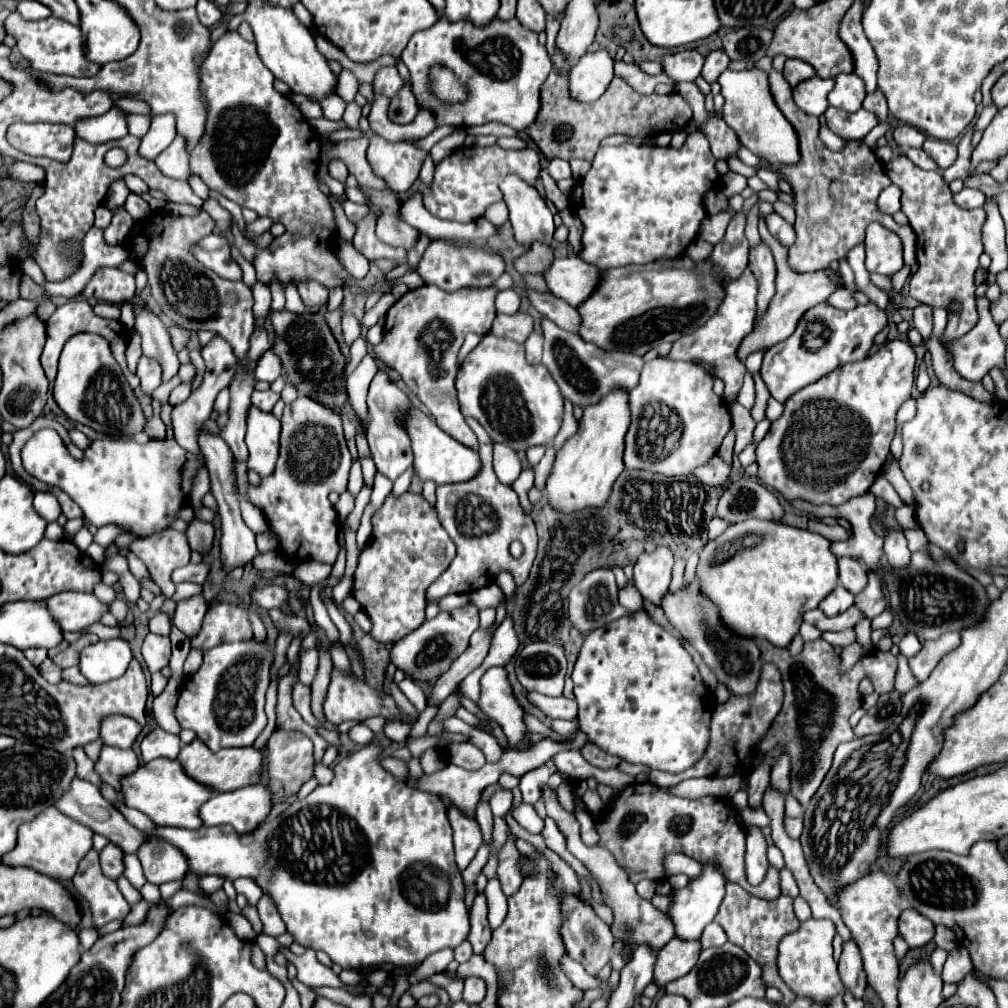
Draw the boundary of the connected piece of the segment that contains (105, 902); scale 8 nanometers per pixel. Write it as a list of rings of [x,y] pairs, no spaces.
[[[91,849],[79,863],[79,871],[73,877],[73,887],[79,897],[87,901],[95,927],[103,927],[109,921],[123,919],[131,909],[131,905],[117,889],[117,883],[103,875],[99,853],[95,849]]]

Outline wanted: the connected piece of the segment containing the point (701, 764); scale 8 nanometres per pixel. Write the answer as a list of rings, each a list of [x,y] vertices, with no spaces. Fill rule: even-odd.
[[[765,663],[761,671],[761,679],[757,691],[749,695],[749,701],[739,701],[739,697],[729,697],[729,701],[721,703],[713,711],[711,729],[709,729],[709,745],[705,755],[689,769],[681,773],[667,773],[667,771],[649,771],[649,781],[659,787],[671,787],[691,777],[727,777],[727,775],[749,775],[753,771],[753,747],[769,729],[769,723],[775,719],[777,711],[781,709],[783,699],[783,685],[781,673],[773,663]]]

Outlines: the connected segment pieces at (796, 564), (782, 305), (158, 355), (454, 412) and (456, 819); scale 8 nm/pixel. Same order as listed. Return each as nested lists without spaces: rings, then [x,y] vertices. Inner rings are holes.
[[[747,519],[745,523],[729,525],[723,535],[705,545],[697,565],[697,583],[701,583],[701,591],[717,603],[721,619],[737,633],[767,639],[775,647],[787,647],[799,631],[799,615],[815,609],[819,601],[837,587],[837,557],[829,547],[829,539],[807,529],[777,521]],[[749,535],[757,537],[755,545],[741,547],[739,551],[739,539],[747,539]],[[717,547],[729,547],[733,555],[729,555],[725,563],[713,563]],[[733,563],[753,563],[753,571],[733,571]]]
[[[759,217],[759,233],[763,243],[771,249],[775,263],[777,263],[777,293],[773,297],[773,303],[769,305],[769,311],[755,323],[753,331],[743,339],[741,347],[739,347],[739,359],[745,361],[745,357],[757,349],[765,349],[765,347],[773,347],[779,341],[785,341],[793,329],[797,327],[797,323],[801,321],[801,317],[815,305],[827,301],[827,297],[837,291],[841,285],[837,281],[837,273],[831,269],[823,269],[823,271],[813,271],[813,273],[795,273],[789,269],[789,265],[785,263],[787,257],[787,249],[779,247],[779,243],[775,241],[773,235],[769,235],[765,219]]]
[[[135,311],[135,329],[141,333],[143,339],[143,355],[159,361],[163,369],[163,383],[173,379],[179,369],[179,359],[171,343],[171,335],[163,327],[163,323],[149,311]]]
[[[423,285],[407,291],[389,311],[383,325],[383,341],[373,347],[375,357],[389,369],[397,371],[411,393],[431,411],[435,423],[465,447],[479,451],[477,437],[465,423],[459,411],[455,375],[457,351],[467,333],[485,335],[491,331],[495,319],[495,287],[487,289],[459,289],[455,293],[441,291],[435,285]]]
[[[457,805],[447,807],[447,817],[453,827],[453,839],[455,839],[455,861],[461,871],[471,863],[475,857],[479,845],[483,843],[481,827],[475,817],[465,815]]]

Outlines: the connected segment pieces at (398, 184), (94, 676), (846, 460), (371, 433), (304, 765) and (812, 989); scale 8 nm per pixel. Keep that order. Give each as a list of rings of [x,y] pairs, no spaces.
[[[375,141],[369,143],[367,149],[367,159],[373,171],[377,171],[393,191],[407,191],[413,185],[425,155],[427,151],[417,149],[413,143]]]
[[[109,639],[89,645],[81,651],[81,673],[89,679],[89,683],[99,685],[121,677],[133,659],[131,647],[125,639]]]
[[[905,339],[881,345],[873,355],[837,367],[785,401],[783,415],[757,443],[757,479],[785,499],[841,505],[869,491],[889,455],[897,411],[915,387],[915,349]]]
[[[379,371],[377,377],[373,379],[371,387],[369,387],[369,397],[367,397],[367,405],[369,405],[369,427],[367,427],[367,441],[369,441],[369,449],[375,461],[375,467],[381,475],[385,475],[387,479],[395,481],[407,467],[411,467],[413,463],[413,453],[409,447],[409,437],[405,435],[399,419],[405,415],[407,407],[409,407],[409,399],[407,395],[389,381],[389,375]]]
[[[275,729],[267,741],[267,755],[265,755],[265,775],[267,787],[273,795],[273,807],[285,803],[291,795],[295,795],[305,781],[313,777],[313,743],[301,731],[285,731]]]
[[[807,919],[801,927],[793,933],[787,933],[779,943],[777,955],[777,969],[779,977],[787,983],[787,987],[807,999],[827,1005],[835,995],[843,991],[843,983],[837,975],[837,963],[833,961],[833,937],[835,925],[831,921],[817,921]]]

